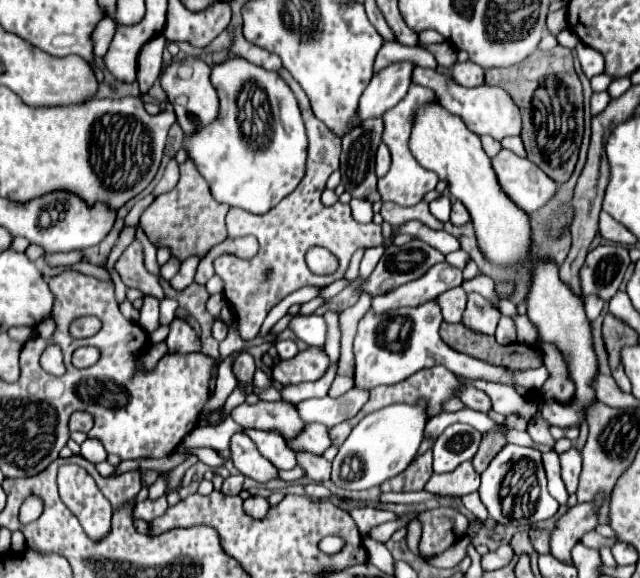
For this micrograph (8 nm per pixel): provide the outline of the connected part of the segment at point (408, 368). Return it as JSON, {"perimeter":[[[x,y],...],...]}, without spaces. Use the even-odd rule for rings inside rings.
{"perimeter":[[[434,299],[426,301],[424,305],[392,309],[388,313],[372,313],[372,309],[368,309],[368,313],[360,319],[354,337],[354,359],[356,359],[354,387],[370,391],[378,385],[394,385],[408,379],[416,371],[434,365],[442,365],[452,373],[468,379],[488,379],[506,385],[522,385],[532,391],[540,391],[540,387],[548,379],[548,369],[544,367],[522,371],[522,373],[510,373],[504,367],[496,367],[450,349],[438,335],[440,323],[442,323],[442,313]]]}

